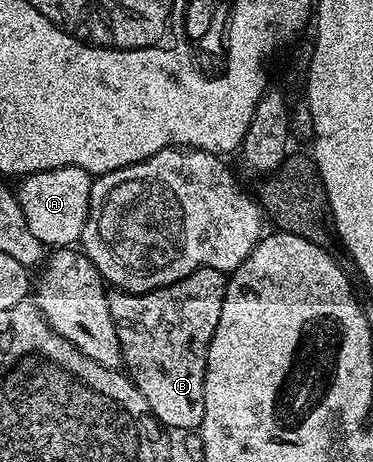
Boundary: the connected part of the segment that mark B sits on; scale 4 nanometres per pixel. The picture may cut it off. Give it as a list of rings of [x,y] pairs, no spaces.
[[[202,267],[173,285],[145,293],[115,289],[108,294],[109,313],[117,329],[117,341],[121,341],[122,366],[141,397],[145,397],[155,420],[172,432],[196,430],[205,417],[205,365],[209,357],[209,341],[213,341],[217,321],[221,321],[221,305],[225,301],[227,281],[228,276],[224,272]]]

